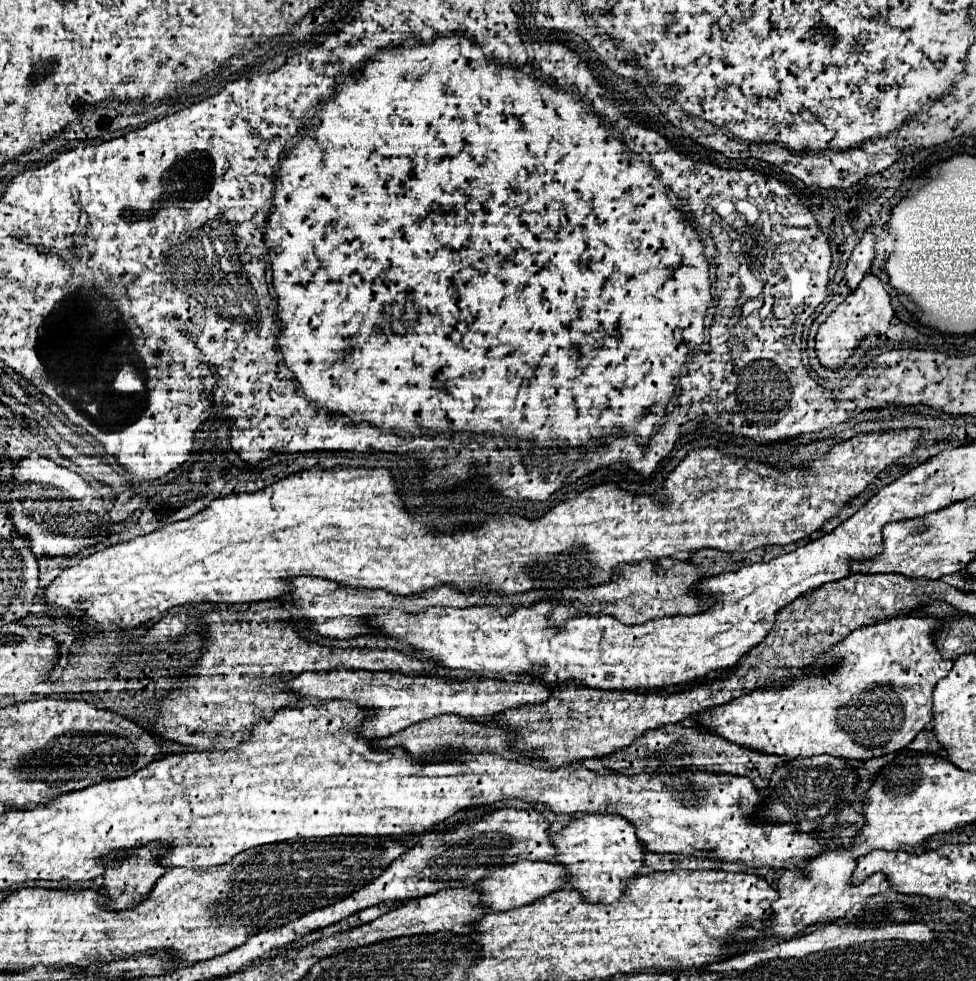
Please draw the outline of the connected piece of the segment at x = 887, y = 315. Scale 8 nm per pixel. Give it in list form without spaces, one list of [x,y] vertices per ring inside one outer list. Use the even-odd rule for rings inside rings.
[[[867,273],[859,287],[847,295],[847,299],[837,305],[837,309],[827,317],[825,323],[819,325],[817,337],[815,337],[815,351],[819,357],[819,363],[835,369],[839,367],[857,347],[857,343],[867,337],[871,331],[885,333],[889,329],[889,321],[893,317],[893,307],[891,307],[891,295],[885,291],[883,283],[879,281],[877,275]]]

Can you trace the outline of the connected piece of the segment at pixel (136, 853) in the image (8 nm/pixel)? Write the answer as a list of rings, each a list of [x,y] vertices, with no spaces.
[[[145,845],[145,847],[127,849],[124,857],[117,858],[116,854],[112,853],[101,860],[105,865],[103,876],[105,891],[109,889],[109,903],[107,903],[109,909],[113,909],[113,911],[129,909],[137,901],[141,901],[141,897],[145,897],[149,893],[149,889],[155,885],[155,881],[165,873],[165,867],[157,865],[157,857],[161,857],[161,853],[165,853],[165,849],[161,849],[161,845]]]

